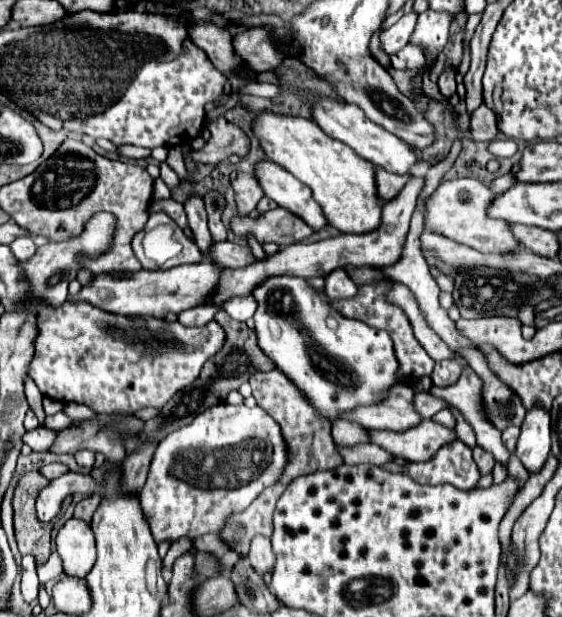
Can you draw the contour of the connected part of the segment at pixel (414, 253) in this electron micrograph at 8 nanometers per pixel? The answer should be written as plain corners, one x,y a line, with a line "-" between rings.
414,211
412,221
410,221
410,231
408,231
408,235
406,235
406,243
404,243
404,247
402,247
400,259
398,259
396,263
392,263
392,265
382,267
382,271
384,271
388,277
392,277
392,279
396,279
396,281
408,285
408,289
414,293
414,297
416,297
416,301
418,301
418,305
420,305
420,309
422,309
422,315
426,317
426,323
430,323
430,329
434,329
434,333
438,333
438,335
442,337
442,341
448,343
450,351
456,353
456,351
462,349
462,347
472,347
472,343
470,343
468,339
464,339
462,335
458,335
454,321
448,319
446,311
444,311
444,309
440,307
440,303
438,303
438,293
440,293
440,289
438,289
434,277
430,275
430,269
428,269
426,261
422,259
422,253
420,253
420,247
418,247
418,237
420,237
422,231
424,231
424,221
422,221
422,217
420,217
420,211

